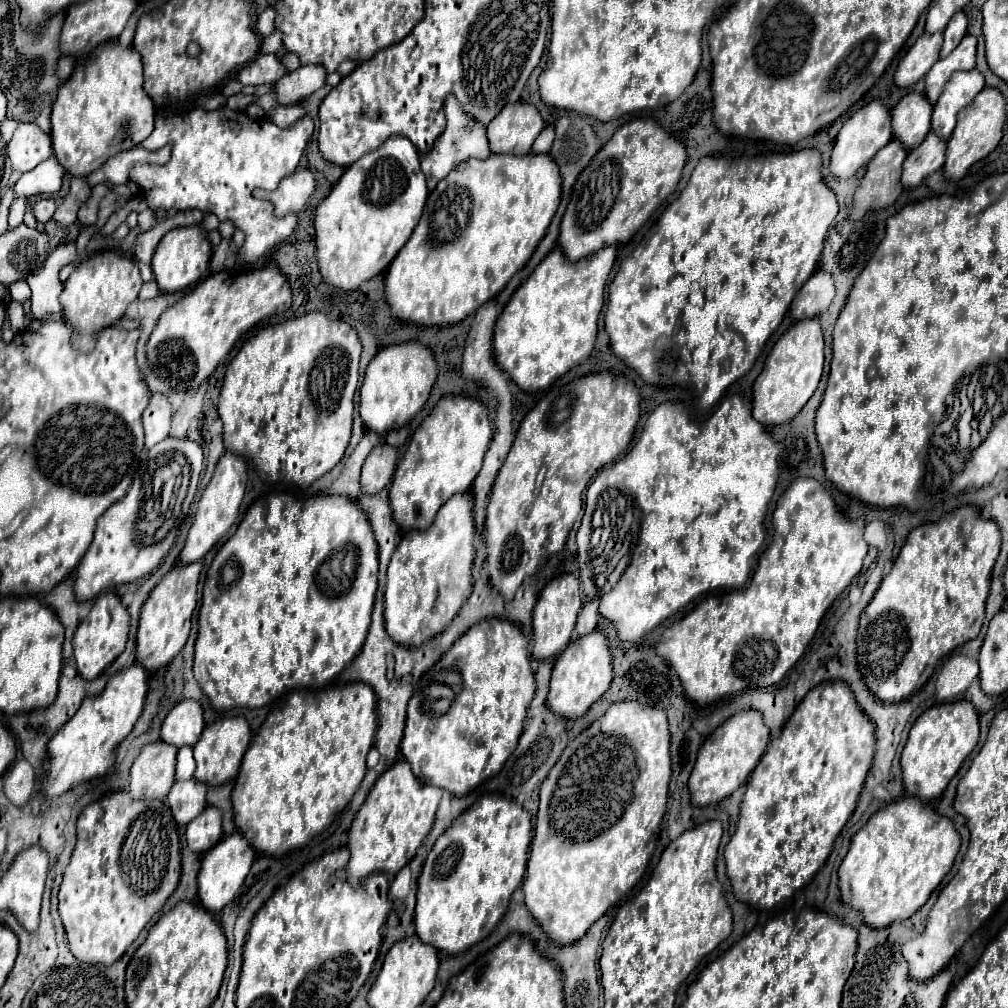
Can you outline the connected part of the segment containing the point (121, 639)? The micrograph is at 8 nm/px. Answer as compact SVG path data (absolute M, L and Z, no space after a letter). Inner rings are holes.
M102 593L94 601L92 611L78 625L74 639L72 639L74 659L76 659L76 665L78 665L78 671L84 679L96 679L104 671L104 667L108 667L124 651L124 645L126 645L126 639L128 639L128 623L130 623L130 615L128 615L128 611L122 605L118 595Z

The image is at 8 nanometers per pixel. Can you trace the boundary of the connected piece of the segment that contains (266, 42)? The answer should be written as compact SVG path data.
M274 31L272 35L268 35L268 37L262 39L260 51L262 53L276 53L280 47L282 47L282 35L280 35L280 31Z

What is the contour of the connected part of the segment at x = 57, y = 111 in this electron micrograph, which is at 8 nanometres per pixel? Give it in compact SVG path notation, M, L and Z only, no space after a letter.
M106 43L106 47L98 47L98 51L94 53L92 59L88 59L88 63L84 65L78 65L76 71L72 73L72 77L58 89L58 97L56 97L56 103L52 107L52 147L54 147L54 153L58 157L58 163L74 177L86 177L90 175L92 171L96 171L98 167L102 167L110 157L114 157L116 153L124 151L124 149L132 149L136 145L140 145L154 129L154 119L156 119L156 105L154 101L148 97L148 93L144 91L142 87L144 79L142 79L142 61L140 61L140 55L138 51L134 51L134 47L122 47L122 45L114 45L114 43Z

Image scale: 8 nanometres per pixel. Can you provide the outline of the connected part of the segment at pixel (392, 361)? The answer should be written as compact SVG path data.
M418 341L382 347L370 361L364 383L360 387L360 417L366 429L378 435L386 435L388 431L410 423L428 401L436 375L438 367L432 351Z

